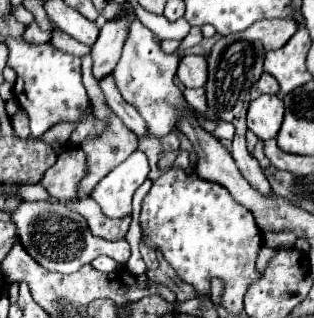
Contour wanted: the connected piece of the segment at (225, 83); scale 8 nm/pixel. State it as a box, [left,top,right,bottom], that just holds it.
[204,19,298,195]

